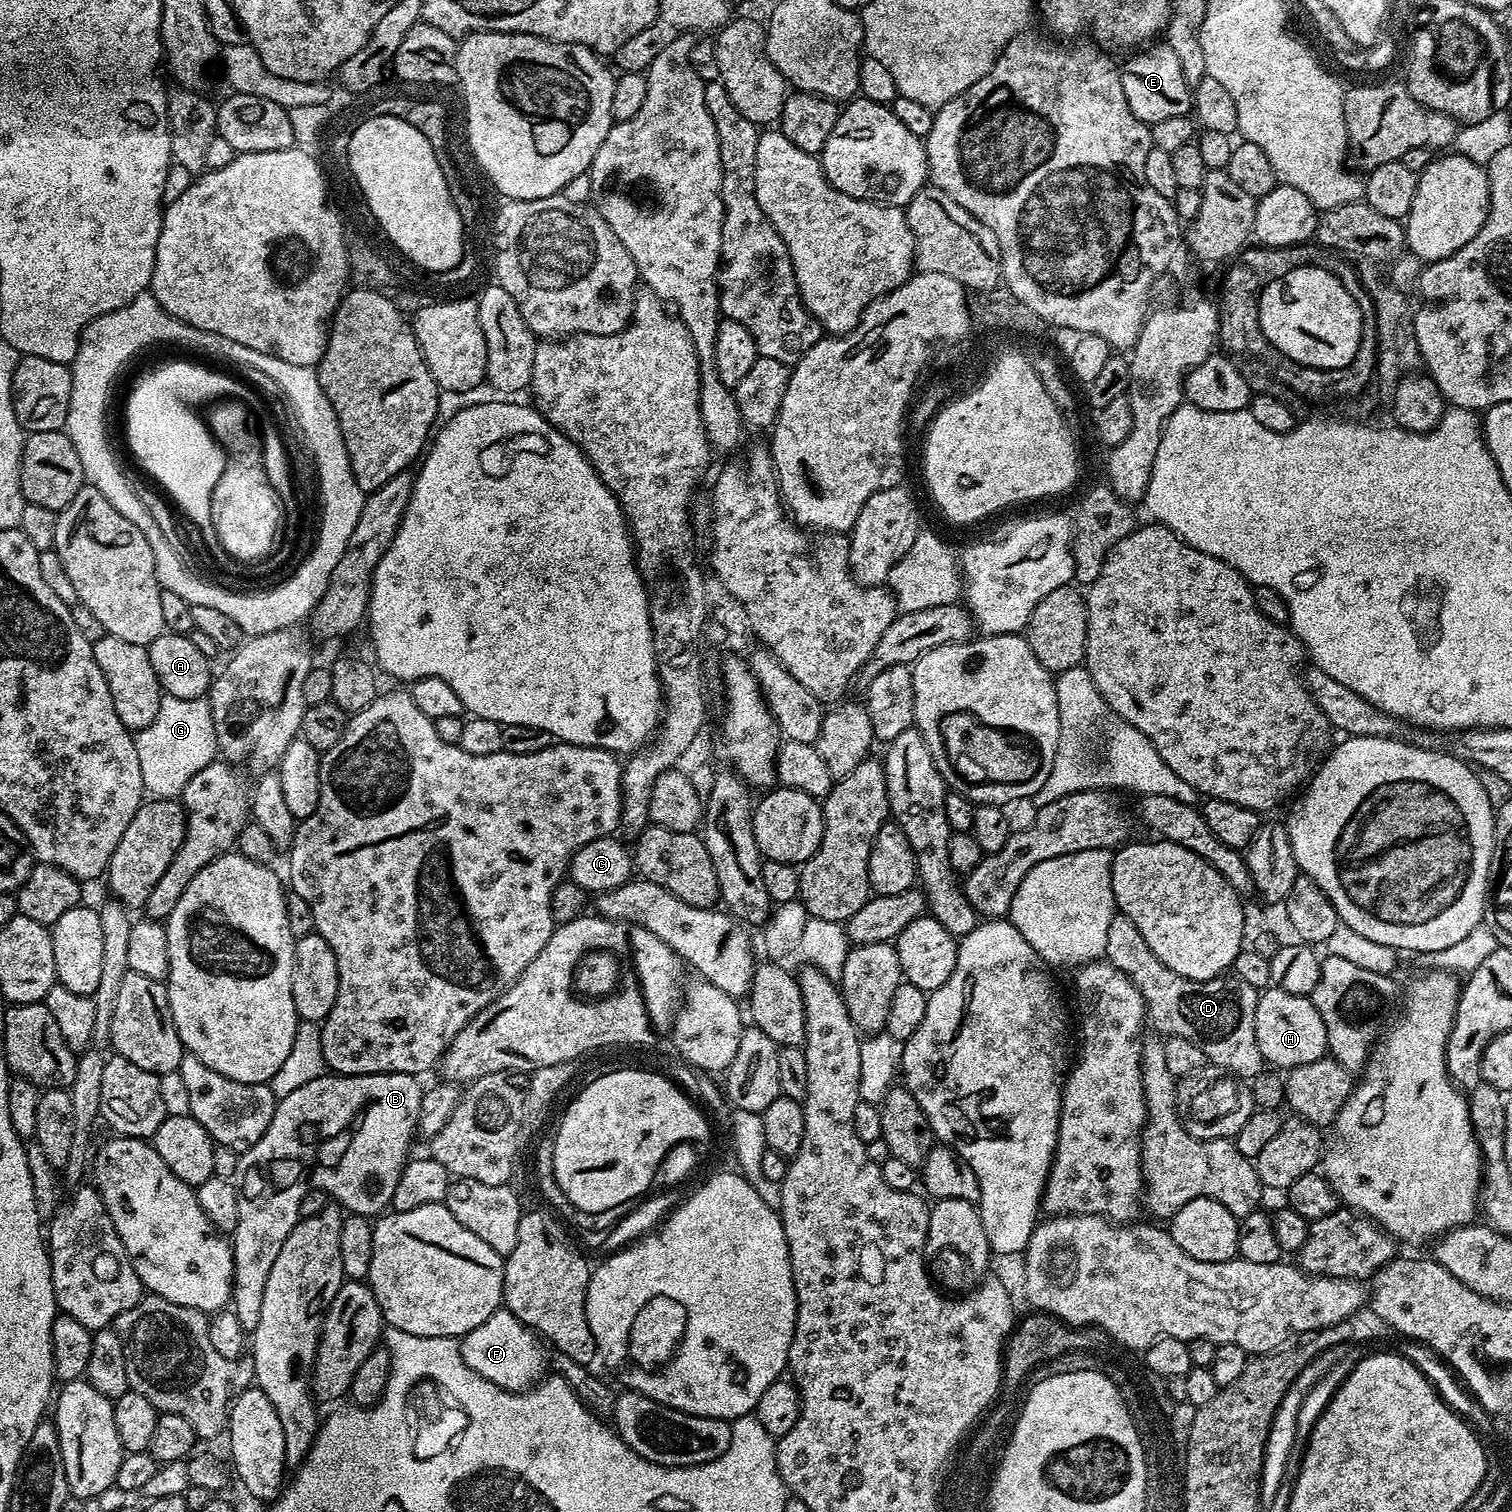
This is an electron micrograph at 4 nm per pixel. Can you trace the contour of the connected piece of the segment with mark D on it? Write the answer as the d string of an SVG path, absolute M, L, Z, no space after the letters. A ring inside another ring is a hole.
M1117 915L1110 922L1110 930L1106 930L1106 950L1104 951L1107 963L1113 964L1142 994L1144 999L1144 1010L1146 1020L1149 1025L1157 1028L1161 1037L1167 1038L1177 1036L1186 1038L1189 1042L1194 1042L1202 1054L1217 1068L1223 1068L1225 1072L1239 1076L1245 1082L1251 1082L1256 1075L1265 1071L1266 1061L1262 1050L1258 1050L1258 1038L1254 1034L1254 1014L1258 1014L1258 1002L1260 992L1254 986L1242 982L1235 974L1225 974L1215 976L1209 980L1195 980L1174 974L1174 970L1167 968L1162 961L1146 946L1146 938L1142 938L1142 933L1138 926L1130 918Z

